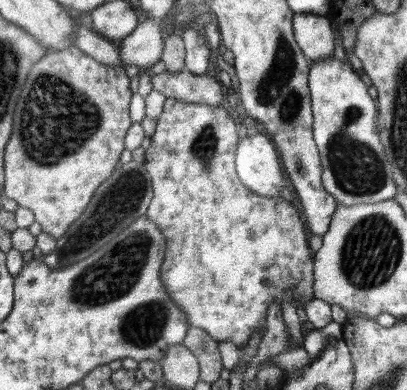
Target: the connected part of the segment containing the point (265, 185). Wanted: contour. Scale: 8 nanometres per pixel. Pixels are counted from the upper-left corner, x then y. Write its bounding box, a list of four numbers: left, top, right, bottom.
[236,131,286,199]

